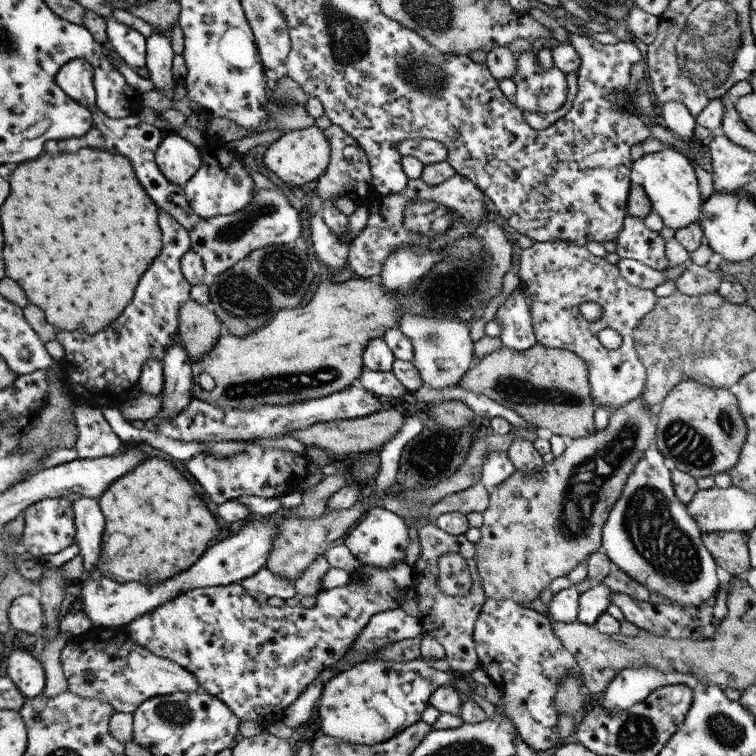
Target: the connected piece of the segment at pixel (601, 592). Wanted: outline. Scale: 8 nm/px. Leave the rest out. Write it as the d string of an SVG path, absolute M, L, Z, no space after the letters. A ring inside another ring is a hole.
M601 583L594 584L592 588L579 596L579 613L577 620L595 626L596 621L604 612L607 612L608 606L612 604L612 590Z

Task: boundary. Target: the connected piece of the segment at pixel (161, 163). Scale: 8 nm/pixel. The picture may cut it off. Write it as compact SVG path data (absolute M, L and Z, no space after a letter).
M172 132L168 134L156 149L155 161L166 180L184 186L199 171L200 152L194 144Z

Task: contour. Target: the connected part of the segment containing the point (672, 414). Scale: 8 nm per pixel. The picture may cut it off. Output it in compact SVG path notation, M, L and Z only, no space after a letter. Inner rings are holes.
M683 380L661 402L656 420L656 446L669 469L678 469L699 479L714 477L736 466L746 440L747 426L731 389Z

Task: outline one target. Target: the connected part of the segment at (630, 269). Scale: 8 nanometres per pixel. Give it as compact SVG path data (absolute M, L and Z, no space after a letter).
M621 259L617 266L628 284L644 290L654 290L665 281L676 280L686 270L686 266L677 266L658 271L634 259Z

